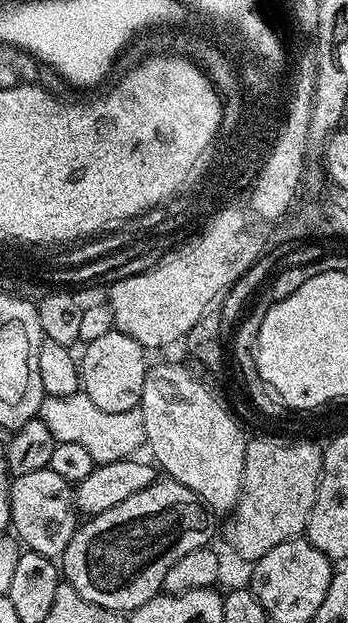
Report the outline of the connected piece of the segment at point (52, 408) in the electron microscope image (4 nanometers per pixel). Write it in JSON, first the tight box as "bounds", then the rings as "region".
{"bounds":[37,393,147,465],"region":[[[82,393],[69,397],[44,397],[37,418],[48,427],[49,433],[53,433],[56,443],[74,441],[93,456],[96,465],[132,458],[138,452],[135,450],[139,446],[142,448],[147,438],[142,411],[105,413],[105,409],[97,409],[97,405],[93,405],[93,401],[89,401],[89,397]]]}

